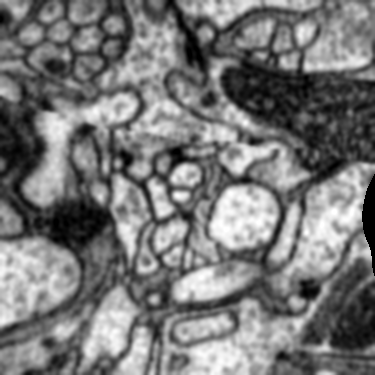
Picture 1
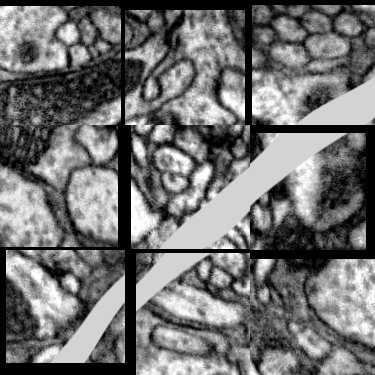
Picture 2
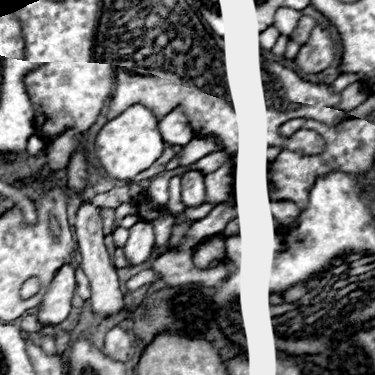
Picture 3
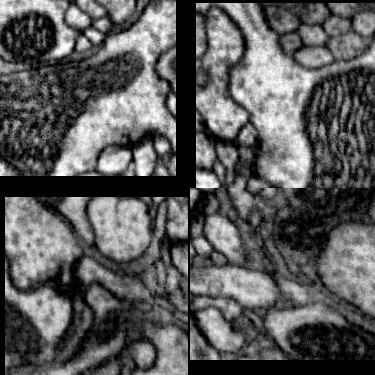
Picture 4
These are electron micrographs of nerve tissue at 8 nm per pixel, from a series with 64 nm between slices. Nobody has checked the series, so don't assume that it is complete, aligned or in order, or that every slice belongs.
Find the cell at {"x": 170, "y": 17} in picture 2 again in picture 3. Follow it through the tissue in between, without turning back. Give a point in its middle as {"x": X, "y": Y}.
{"x": 352, "y": 97}

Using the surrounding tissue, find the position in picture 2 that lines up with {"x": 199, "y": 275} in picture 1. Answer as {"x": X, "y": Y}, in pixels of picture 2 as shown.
{"x": 190, "y": 292}

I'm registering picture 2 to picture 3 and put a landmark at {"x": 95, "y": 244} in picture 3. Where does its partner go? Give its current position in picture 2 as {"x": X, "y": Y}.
{"x": 215, "y": 307}

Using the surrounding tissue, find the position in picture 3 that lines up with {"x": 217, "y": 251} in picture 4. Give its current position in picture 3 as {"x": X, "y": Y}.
{"x": 122, "y": 253}

